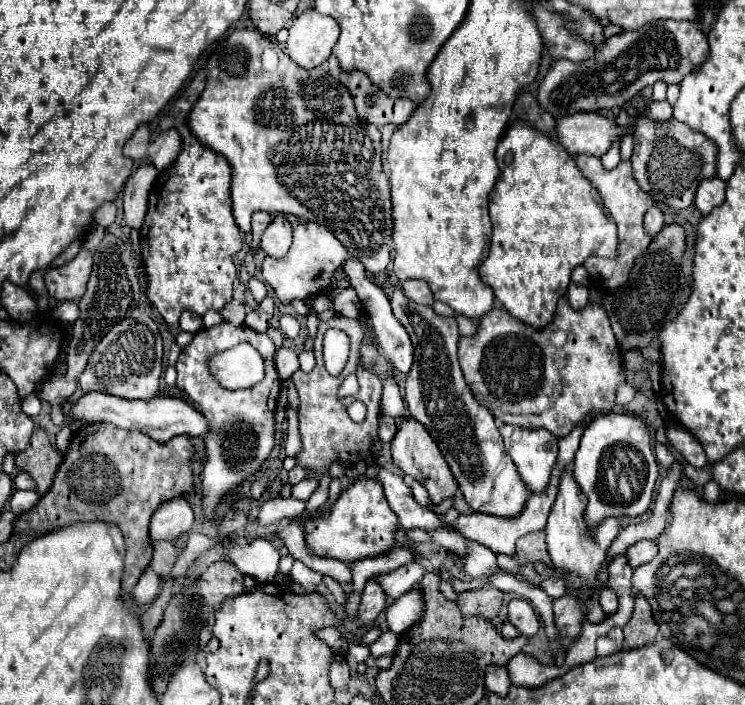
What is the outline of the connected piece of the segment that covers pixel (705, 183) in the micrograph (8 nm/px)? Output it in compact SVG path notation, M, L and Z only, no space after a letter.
M719 177L703 179L695 195L695 205L703 215L707 215L713 207L723 203L723 199L725 199L725 181Z

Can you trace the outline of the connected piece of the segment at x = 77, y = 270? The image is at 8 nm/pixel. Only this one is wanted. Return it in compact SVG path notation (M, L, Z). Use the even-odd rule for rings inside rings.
M81 249L77 257L63 267L53 267L45 271L45 287L49 295L57 301L77 301L83 297L89 273L93 267L93 255L87 249Z

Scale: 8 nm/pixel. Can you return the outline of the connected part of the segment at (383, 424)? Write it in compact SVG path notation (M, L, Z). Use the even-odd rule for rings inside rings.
M382 414L379 422L379 438L382 442L391 442L397 431L395 420Z

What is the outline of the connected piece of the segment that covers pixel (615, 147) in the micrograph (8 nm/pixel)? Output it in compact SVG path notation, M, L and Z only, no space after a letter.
M613 141L611 149L601 157L603 165L607 165L607 169L613 169L619 161L621 161L621 155L619 155L619 141Z

